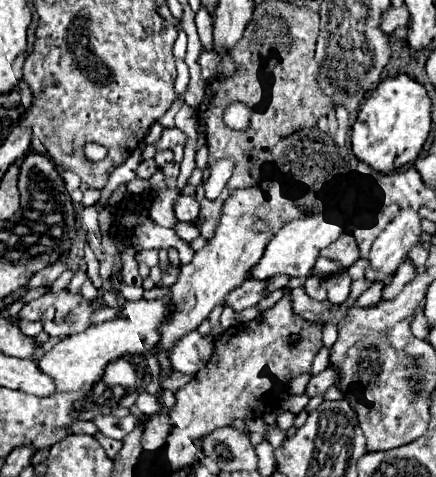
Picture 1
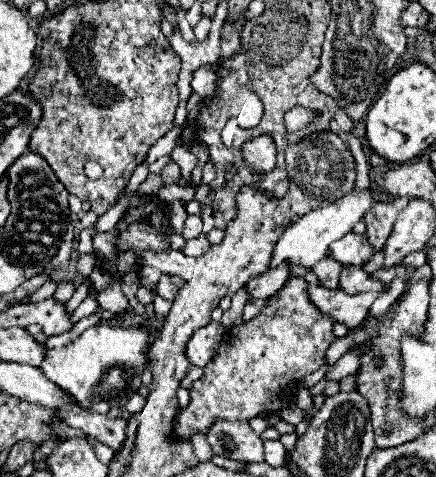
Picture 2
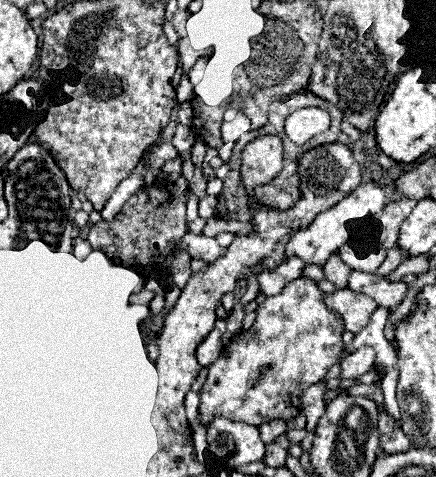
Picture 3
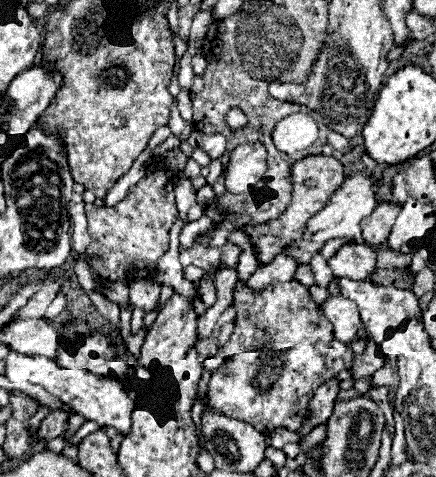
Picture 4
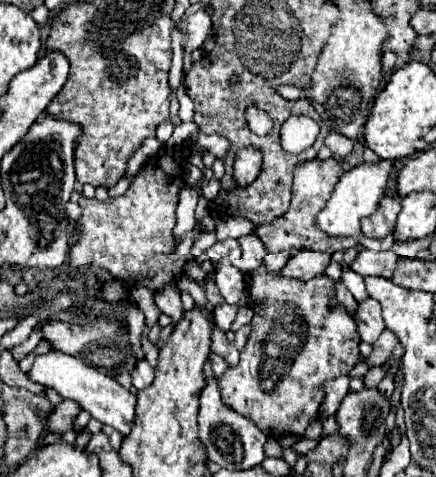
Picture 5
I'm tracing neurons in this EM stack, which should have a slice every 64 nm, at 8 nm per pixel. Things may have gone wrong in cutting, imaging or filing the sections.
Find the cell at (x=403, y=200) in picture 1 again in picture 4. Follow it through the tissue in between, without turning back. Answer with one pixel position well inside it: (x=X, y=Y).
(x=418, y=180)

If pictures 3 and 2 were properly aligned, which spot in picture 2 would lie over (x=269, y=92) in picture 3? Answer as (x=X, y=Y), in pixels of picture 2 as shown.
(x=280, y=73)

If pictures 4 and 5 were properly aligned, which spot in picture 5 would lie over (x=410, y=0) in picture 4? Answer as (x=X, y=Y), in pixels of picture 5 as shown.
(x=408, y=0)

